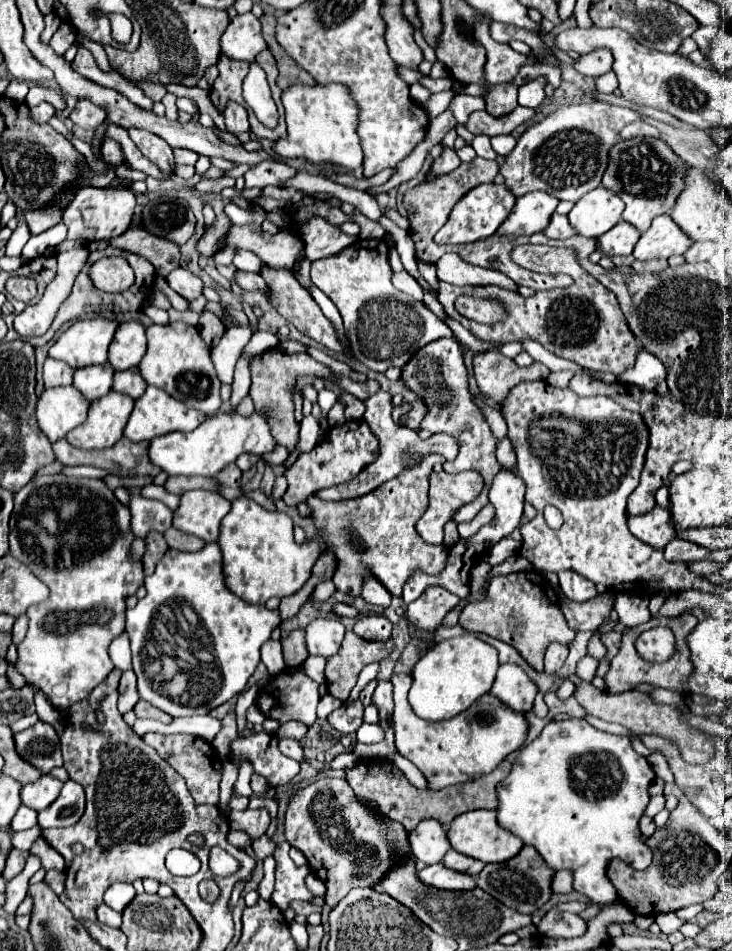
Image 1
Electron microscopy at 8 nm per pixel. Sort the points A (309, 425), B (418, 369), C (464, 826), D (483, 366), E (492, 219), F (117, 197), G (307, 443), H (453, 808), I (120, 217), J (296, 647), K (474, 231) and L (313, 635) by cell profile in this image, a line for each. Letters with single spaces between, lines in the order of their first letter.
A G
B
C
D
E K
F I
H
J
L

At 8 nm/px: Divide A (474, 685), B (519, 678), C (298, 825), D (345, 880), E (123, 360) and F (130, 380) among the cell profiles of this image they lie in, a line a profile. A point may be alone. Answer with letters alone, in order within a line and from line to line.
A
B
C D
E
F

